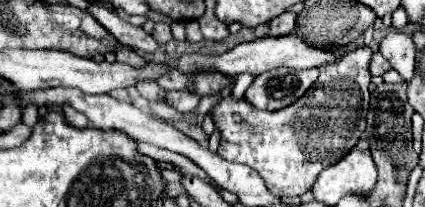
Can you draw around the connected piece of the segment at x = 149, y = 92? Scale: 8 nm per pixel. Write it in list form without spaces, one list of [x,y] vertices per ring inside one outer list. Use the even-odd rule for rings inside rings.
[[[140,81],[140,83],[136,83],[136,87],[138,87],[140,95],[146,97],[148,101],[162,101],[164,91],[162,91],[162,87],[158,87],[156,83],[154,83],[154,85],[148,85],[148,81],[144,81],[144,83]]]

